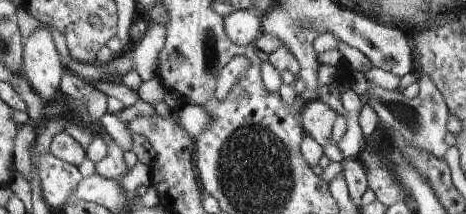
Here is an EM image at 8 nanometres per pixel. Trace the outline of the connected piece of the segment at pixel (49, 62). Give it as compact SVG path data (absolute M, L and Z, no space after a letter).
M48 27L37 28L25 40L25 62L22 75L43 96L44 100L54 100L61 90L62 77L66 66Z

